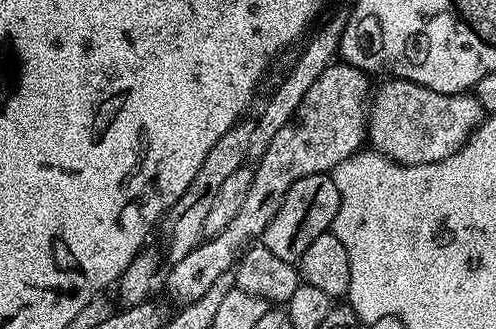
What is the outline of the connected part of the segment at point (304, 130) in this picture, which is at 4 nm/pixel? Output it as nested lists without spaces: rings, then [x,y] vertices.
[[[334,63],[321,72],[321,77],[306,92],[291,121],[285,123],[285,127],[277,132],[273,143],[270,143],[269,149],[265,151],[264,157],[254,166],[255,174],[249,191],[245,195],[245,203],[241,203],[241,211],[237,211],[233,223],[229,223],[229,227],[225,227],[225,231],[221,231],[217,236],[200,241],[199,246],[189,251],[189,255],[185,255],[185,259],[170,262],[171,270],[167,273],[167,293],[176,301],[176,306],[182,307],[199,296],[205,295],[205,291],[216,282],[220,275],[232,272],[237,258],[248,244],[247,237],[262,238],[265,227],[269,227],[269,219],[273,219],[273,215],[281,211],[281,203],[285,203],[289,195],[289,187],[293,187],[297,179],[305,179],[305,175],[318,173],[330,174],[342,161],[360,152],[362,145],[359,144],[368,140],[367,111],[369,94],[372,92],[373,85],[367,81],[370,81],[368,74],[346,63]]]

